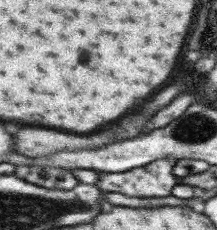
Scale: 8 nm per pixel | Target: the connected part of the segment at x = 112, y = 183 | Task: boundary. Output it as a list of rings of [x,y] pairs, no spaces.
[[[169,157],[131,172],[99,172],[101,180],[97,186],[105,192],[121,192],[127,196],[171,196],[171,188],[177,186],[178,176],[174,173],[177,163],[177,158]]]

